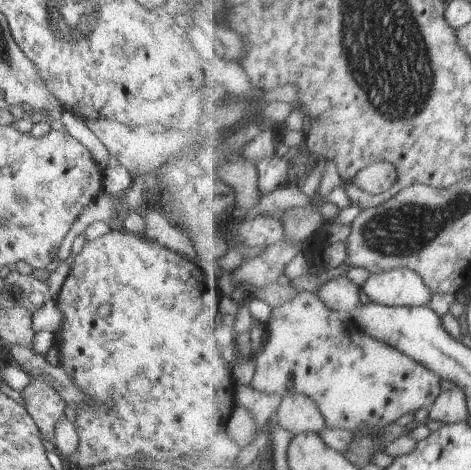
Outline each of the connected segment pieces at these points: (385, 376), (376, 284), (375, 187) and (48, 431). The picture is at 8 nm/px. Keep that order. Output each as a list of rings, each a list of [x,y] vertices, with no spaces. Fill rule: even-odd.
[[[300,289],[287,302],[273,308],[272,317],[267,322],[268,337],[256,356],[255,372],[249,386],[270,395],[300,394],[310,398],[325,417],[329,429],[343,429],[361,432],[365,428],[382,429],[399,418],[419,412],[421,408],[431,410],[442,394],[441,380],[435,370],[416,361],[392,344],[377,340],[361,329],[355,328],[337,311],[331,310],[313,292]]]
[[[408,268],[370,274],[363,290],[373,302],[398,307],[427,306],[434,295],[423,277]]]
[[[377,161],[363,169],[353,183],[362,190],[378,195],[389,191],[397,181],[398,168],[392,162]]]
[[[30,378],[20,390],[25,410],[37,425],[40,437],[54,444],[53,426],[64,417],[66,403],[45,381]]]

